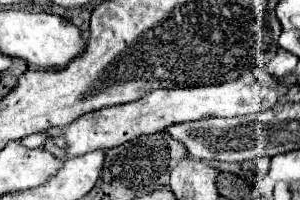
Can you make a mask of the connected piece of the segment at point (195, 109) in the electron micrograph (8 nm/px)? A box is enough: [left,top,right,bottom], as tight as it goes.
[64,77,282,155]

